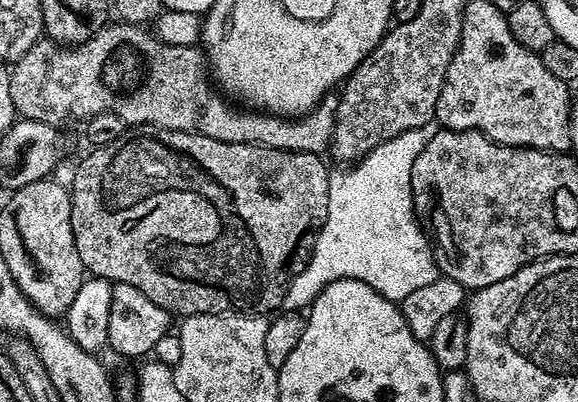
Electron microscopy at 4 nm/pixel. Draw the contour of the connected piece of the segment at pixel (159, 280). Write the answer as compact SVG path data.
M158 128L148 129L146 133L128 133L122 145L95 148L90 152L92 154L88 158L80 160L79 167L75 170L75 179L69 182L73 240L77 244L77 256L81 256L81 264L88 275L107 279L112 284L133 284L137 292L145 292L145 296L149 296L153 304L165 308L172 316L228 312L254 312L266 315L267 310L275 312L282 307L283 292L289 281L287 261L290 260L291 253L298 248L299 241L306 236L307 229L327 217L331 174L320 155L289 152L281 148L258 146L252 142L222 142L200 134Z

